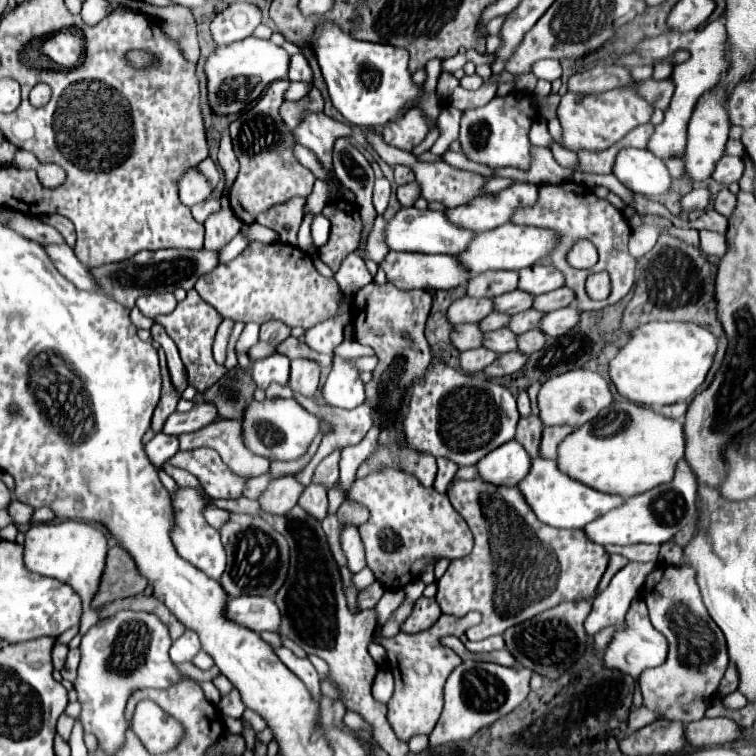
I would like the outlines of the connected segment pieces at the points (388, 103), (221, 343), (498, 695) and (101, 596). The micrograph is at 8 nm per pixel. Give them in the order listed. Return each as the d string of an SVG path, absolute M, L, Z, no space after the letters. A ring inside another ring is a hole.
M319 22L311 34L311 46L315 50L315 56L317 56L317 62L321 66L321 72L323 72L323 78L329 86L329 96L331 96L331 102L333 106L343 114L343 118L353 124L353 126L383 126L387 124L391 118L395 118L401 108L409 102L409 100L415 100L419 98L417 102L417 108L421 108L431 120L439 116L439 110L441 110L441 102L437 100L435 94L423 94L419 86L413 84L411 76L409 76L409 70L407 70L407 62L409 62L409 52L405 48L397 48L397 46L391 46L391 44L377 44L377 42L363 42L363 40L357 40L353 38L349 32L341 30L341 26L337 22Z
M223 320L221 326L219 326L219 330L216 332L213 344L213 355L217 363L225 361L231 328L233 328L233 320Z
M461 662L445 684L445 708L443 714L429 734L431 746L441 746L451 740L469 740L483 728L511 714L523 704L529 694L531 672L525 668L507 668L491 662Z
M115 544L109 548L107 568L103 572L99 592L91 606L101 606L117 598L129 598L129 596L143 594L147 586L149 582L139 574L131 554L123 550L119 544Z

